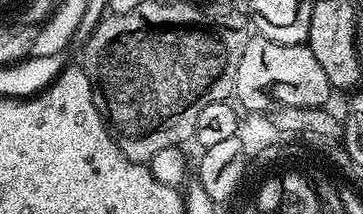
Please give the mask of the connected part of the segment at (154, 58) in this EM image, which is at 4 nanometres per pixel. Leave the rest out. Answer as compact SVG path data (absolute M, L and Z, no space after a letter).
M149 27L140 32L122 34L120 38L104 44L96 54L98 70L92 92L98 94L94 94L94 106L98 106L100 117L128 160L147 162L158 154L158 150L166 150L166 146L178 148L187 145L187 140L195 137L198 122L192 125L188 118L184 122L184 118L172 116L180 116L178 112L202 92L220 68L220 52L212 40L200 36L203 30L203 27Z

